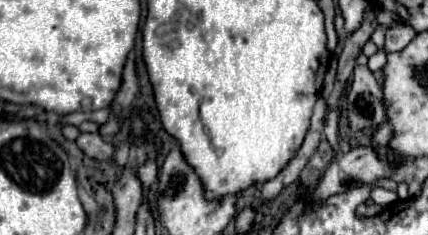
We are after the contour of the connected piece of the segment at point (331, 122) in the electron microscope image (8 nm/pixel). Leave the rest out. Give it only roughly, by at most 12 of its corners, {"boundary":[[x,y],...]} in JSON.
{"boundary":[[337,111],[325,115],[325,137],[337,149]]}

